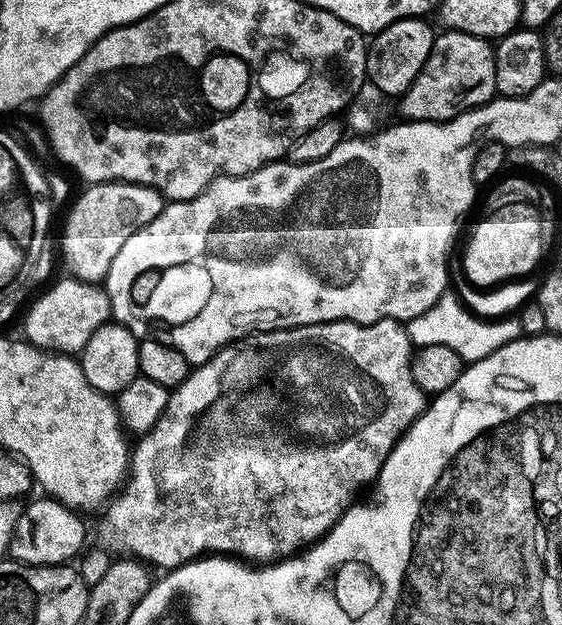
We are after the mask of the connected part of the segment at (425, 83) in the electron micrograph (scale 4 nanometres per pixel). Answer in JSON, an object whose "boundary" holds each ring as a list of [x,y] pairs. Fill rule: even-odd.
{"boundary":[[[449,29],[435,34],[432,53],[424,61],[424,69],[401,96],[401,118],[419,123],[447,123],[465,111],[476,109],[490,102],[496,95],[496,61],[491,40],[481,39],[472,33]]]}

